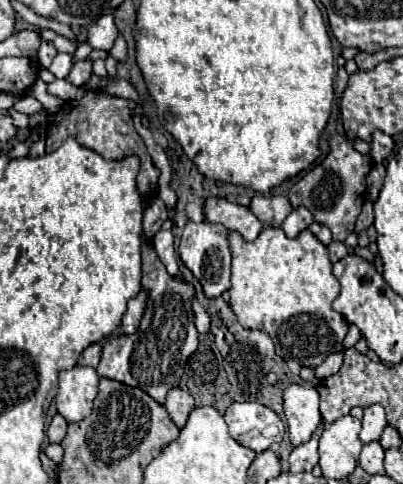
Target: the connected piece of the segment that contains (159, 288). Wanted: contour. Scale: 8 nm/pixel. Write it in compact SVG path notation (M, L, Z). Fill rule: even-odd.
M143 238L141 254L143 254L143 288L149 294L141 328L137 336L125 336L123 340L119 338L111 346L103 344L97 372L103 378L137 386L143 392L147 392L151 398L155 398L155 402L165 404L167 392L179 386L187 358L197 350L197 330L193 324L193 310L189 302L195 290L187 282L177 282L175 278L167 274L157 252L153 250L153 246L145 242L145 238ZM125 342L131 342L131 344L125 344Z

